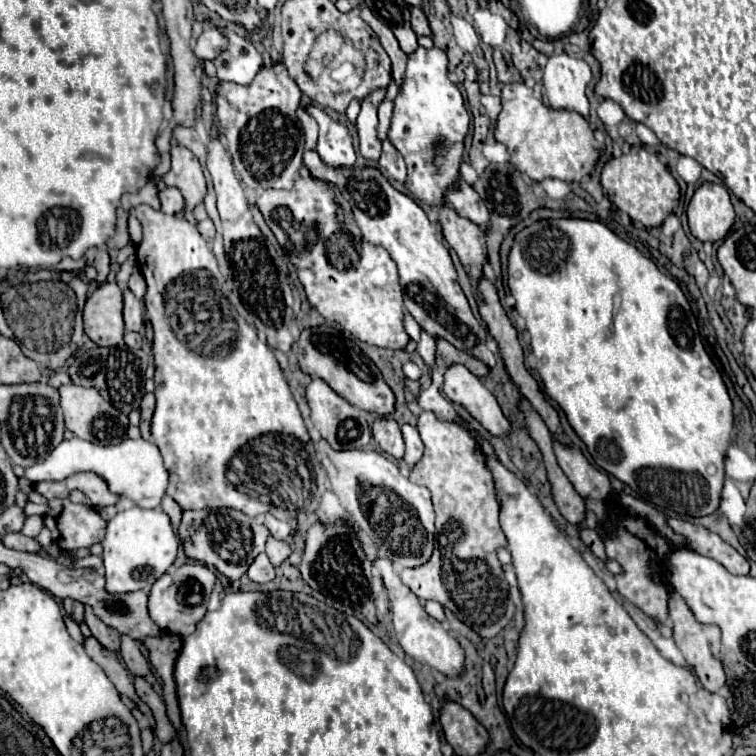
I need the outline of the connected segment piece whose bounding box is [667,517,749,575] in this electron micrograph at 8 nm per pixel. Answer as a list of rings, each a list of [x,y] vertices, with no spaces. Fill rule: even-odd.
[[[667,517],[667,525],[675,533],[687,539],[687,547],[691,551],[719,561],[733,575],[749,575],[749,561],[743,555],[739,555],[731,545],[727,545],[717,533],[711,533],[705,527],[681,519],[671,519],[671,517]]]

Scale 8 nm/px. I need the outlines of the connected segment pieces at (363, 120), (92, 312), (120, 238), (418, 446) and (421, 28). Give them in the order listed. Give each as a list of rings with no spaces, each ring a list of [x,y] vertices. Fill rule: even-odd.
[[[377,89],[361,101],[361,113],[357,117],[359,143],[381,143],[377,139],[377,109],[387,95],[387,89]]]
[[[107,281],[89,295],[83,309],[85,333],[99,347],[119,345],[123,341],[123,291],[115,281]]]
[[[123,209],[117,211],[117,231],[113,235],[113,239],[109,241],[111,249],[123,249],[125,245],[129,245],[129,233],[127,233],[127,213]]]
[[[403,425],[401,431],[403,431],[403,439],[405,439],[405,457],[403,457],[403,461],[409,467],[413,467],[421,459],[421,455],[423,455],[423,443],[421,443],[419,431],[415,427]]]
[[[411,7],[409,11],[411,11],[411,25],[413,25],[415,35],[417,35],[417,37],[421,37],[421,35],[431,35],[427,17],[425,17],[425,13],[421,11],[421,7]]]

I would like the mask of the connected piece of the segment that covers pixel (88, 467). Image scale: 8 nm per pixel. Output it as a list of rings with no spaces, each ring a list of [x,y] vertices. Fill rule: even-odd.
[[[79,437],[65,439],[63,443],[59,443],[45,461],[35,463],[33,467],[25,469],[25,477],[31,483],[61,481],[79,471],[93,471],[93,473],[101,475],[107,481],[109,491],[123,495],[145,509],[157,509],[161,505],[161,499],[167,489],[167,477],[169,477],[155,443],[149,443],[145,439],[135,439],[135,441],[125,439],[119,445],[103,447],[103,445],[95,445],[91,441],[83,441]]]

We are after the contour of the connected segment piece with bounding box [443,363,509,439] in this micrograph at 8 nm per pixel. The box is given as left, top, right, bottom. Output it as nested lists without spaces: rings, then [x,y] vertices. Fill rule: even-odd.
[[[455,363],[445,369],[443,391],[453,403],[465,407],[491,435],[507,437],[509,421],[501,413],[497,399],[465,365]]]

